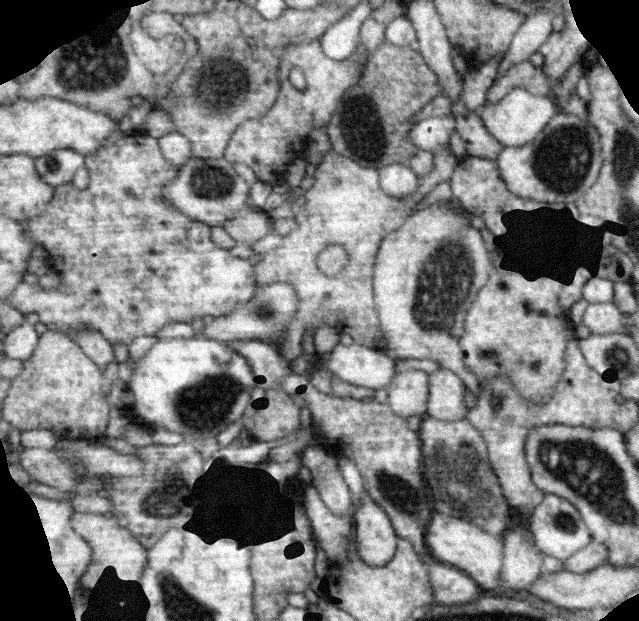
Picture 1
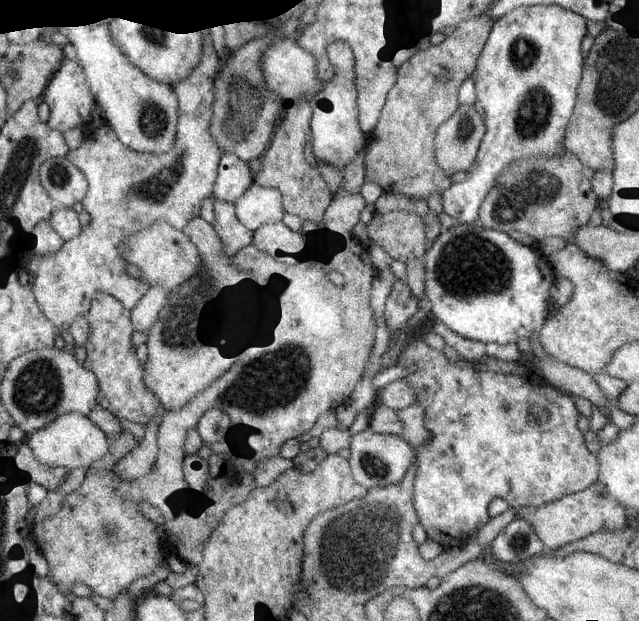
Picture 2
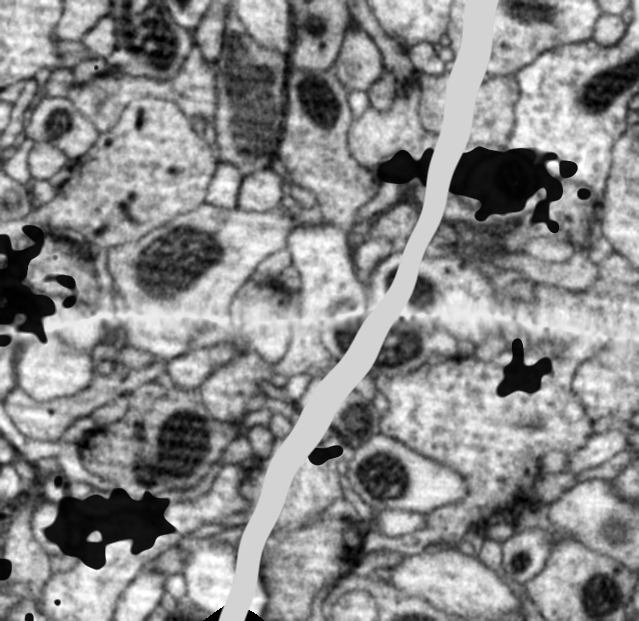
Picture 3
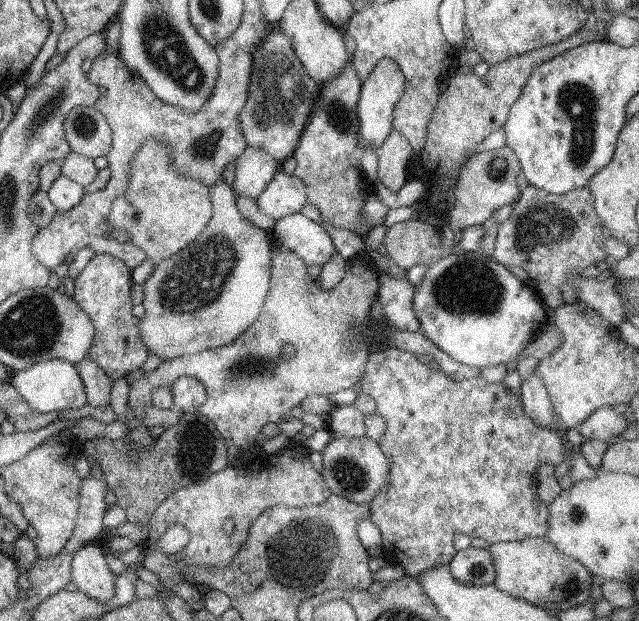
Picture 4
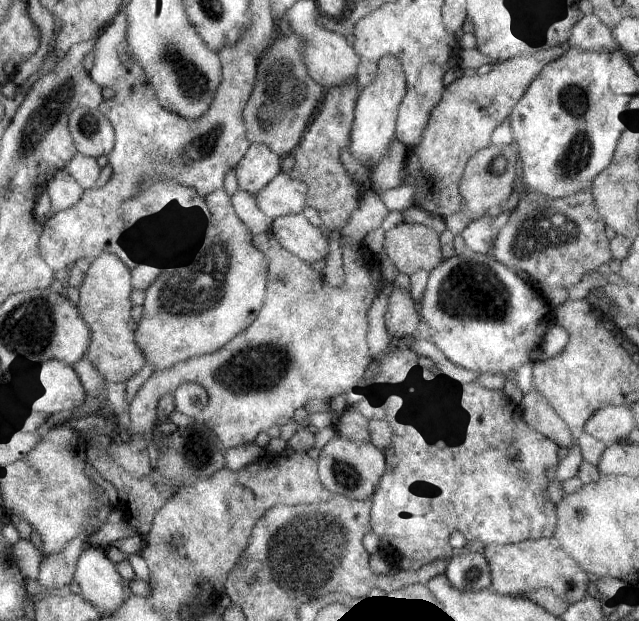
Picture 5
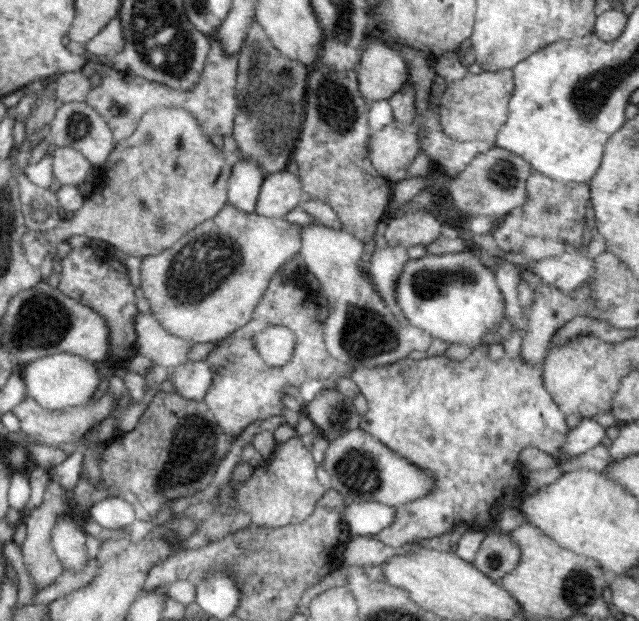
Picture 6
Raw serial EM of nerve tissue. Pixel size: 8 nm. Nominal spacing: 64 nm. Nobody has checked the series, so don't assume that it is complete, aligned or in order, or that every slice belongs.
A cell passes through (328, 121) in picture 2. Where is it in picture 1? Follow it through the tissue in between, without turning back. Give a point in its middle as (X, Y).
(374, 540)

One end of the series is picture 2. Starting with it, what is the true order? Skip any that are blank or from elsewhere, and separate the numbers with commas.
2, 5, 4, 1, 6, 3

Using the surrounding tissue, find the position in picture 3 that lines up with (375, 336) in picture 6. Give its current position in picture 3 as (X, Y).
(396, 339)

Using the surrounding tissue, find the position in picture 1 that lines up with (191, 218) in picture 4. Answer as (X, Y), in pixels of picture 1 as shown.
(477, 330)

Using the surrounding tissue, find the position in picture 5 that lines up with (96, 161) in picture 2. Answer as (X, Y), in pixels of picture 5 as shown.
(131, 119)

